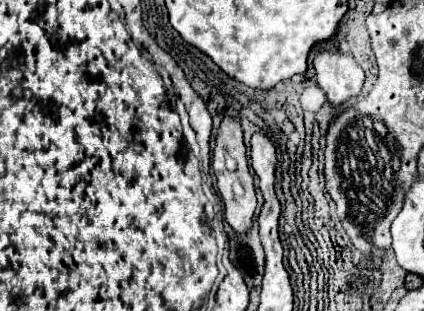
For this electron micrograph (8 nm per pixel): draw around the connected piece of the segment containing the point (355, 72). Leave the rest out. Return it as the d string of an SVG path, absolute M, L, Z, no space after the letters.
M321 52L313 60L317 84L325 92L331 106L341 106L345 100L357 96L363 88L365 74L359 64L343 52Z

